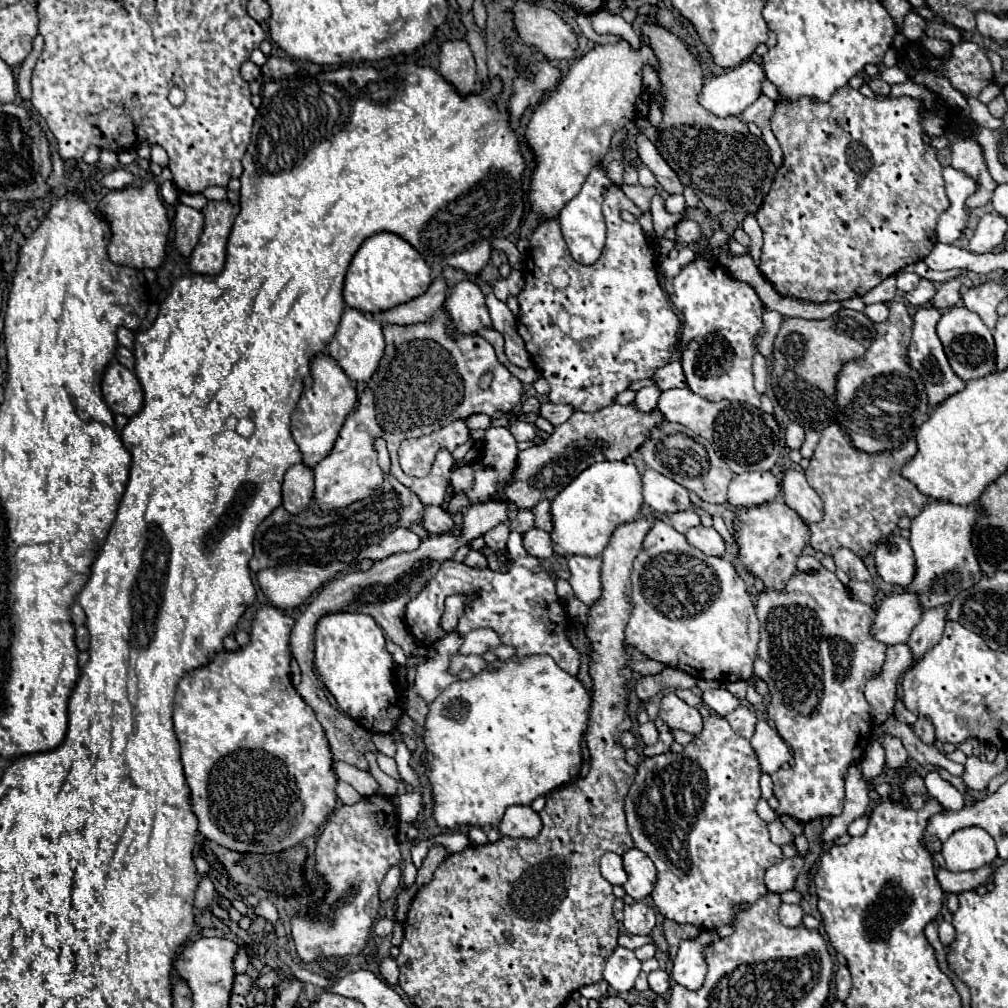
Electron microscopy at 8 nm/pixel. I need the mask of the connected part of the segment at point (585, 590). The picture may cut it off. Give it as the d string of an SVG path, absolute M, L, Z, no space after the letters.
M580 554L568 556L568 568L570 568L570 584L576 594L586 606L590 602L596 602L600 598L600 566L602 560L598 556L588 558Z

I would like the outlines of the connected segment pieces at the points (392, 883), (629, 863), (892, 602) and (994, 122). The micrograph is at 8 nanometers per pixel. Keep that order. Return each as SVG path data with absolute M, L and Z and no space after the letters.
M398 866L390 868L390 872L386 874L384 882L380 884L380 900L382 900L382 902L390 900L390 898L396 894L396 890L400 888L400 878L402 878L400 868L398 868Z
M632 848L624 854L624 866L628 872L628 880L624 884L626 894L634 900L644 900L652 894L656 884L656 866L654 862L638 848Z
M916 592L886 596L876 612L872 632L880 642L886 642L888 646L906 642L916 624L920 622L922 614L924 608L920 606Z
M968 98L968 104L970 104L970 108L972 108L970 118L972 118L972 120L974 120L978 126L984 126L984 128L994 130L994 132L1002 128L1002 120L994 118L994 116L988 112L988 108L986 108L982 102L978 102L976 98Z

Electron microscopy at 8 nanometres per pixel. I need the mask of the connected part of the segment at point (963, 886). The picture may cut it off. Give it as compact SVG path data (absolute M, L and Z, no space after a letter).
M984 866L984 868L974 870L974 872L958 872L958 874L954 874L946 868L938 868L936 880L938 880L938 884L944 892L960 894L960 892L966 892L966 890L974 890L980 884L986 884L990 874L992 874L990 866Z

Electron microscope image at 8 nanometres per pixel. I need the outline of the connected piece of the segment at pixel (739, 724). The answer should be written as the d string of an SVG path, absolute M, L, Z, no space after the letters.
M740 704L736 710L732 710L726 716L726 720L730 722L730 726L732 726L732 730L736 734L742 734L744 738L752 738L754 726L756 726L756 714L754 714L754 710L750 706Z

